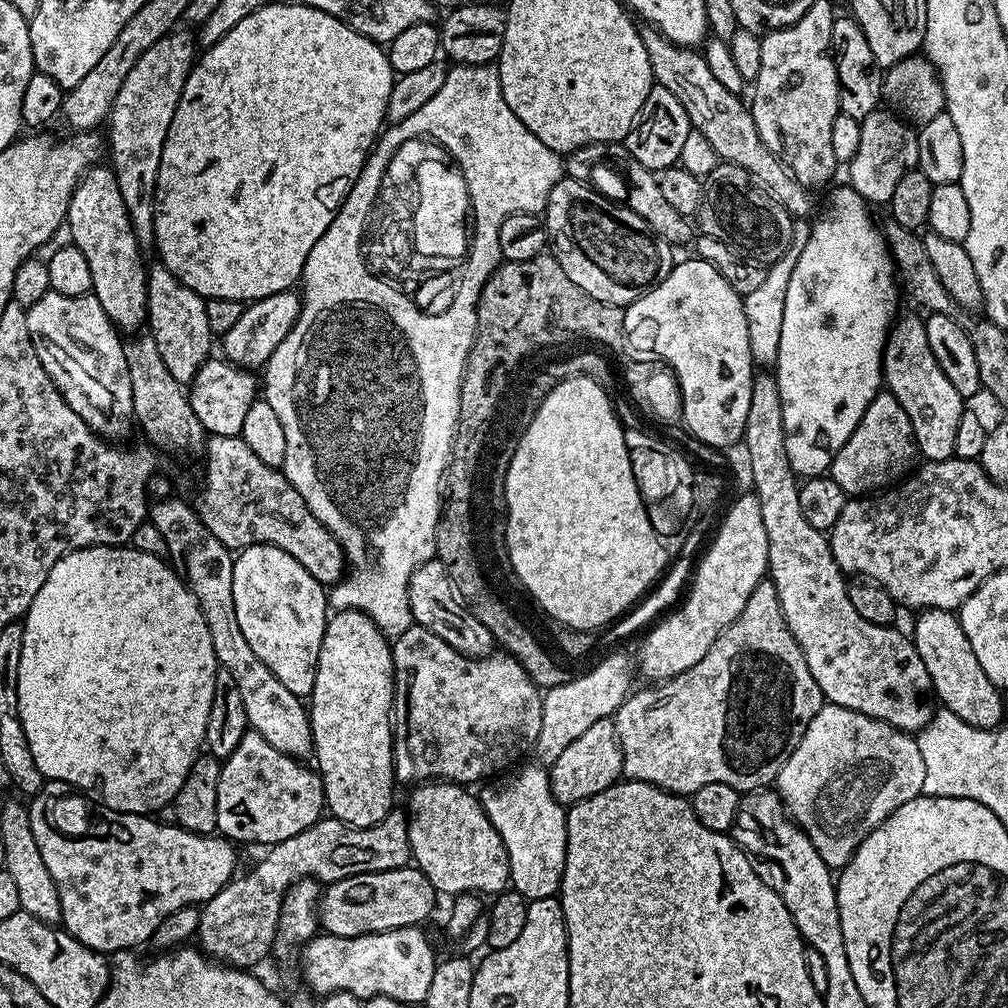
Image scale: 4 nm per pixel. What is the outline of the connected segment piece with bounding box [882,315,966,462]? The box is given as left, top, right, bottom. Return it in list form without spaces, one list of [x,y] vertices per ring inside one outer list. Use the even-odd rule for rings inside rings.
[[[919,315],[902,316],[893,323],[884,344],[883,387],[894,394],[902,410],[906,410],[910,426],[914,426],[917,453],[928,462],[951,460],[956,455],[954,437],[958,418],[962,418],[966,410],[965,397],[960,396],[946,374],[942,374],[942,366],[938,366],[938,358],[934,358],[930,350],[923,319]]]

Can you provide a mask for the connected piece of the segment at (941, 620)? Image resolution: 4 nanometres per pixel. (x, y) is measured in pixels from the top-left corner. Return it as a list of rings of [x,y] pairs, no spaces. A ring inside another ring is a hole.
[[[926,608],[917,616],[920,617],[917,618],[912,632],[910,631],[910,639],[926,665],[926,674],[930,674],[935,699],[967,725],[979,729],[999,727],[1004,716],[1001,689],[990,682],[990,678],[986,678],[986,670],[982,670],[982,665],[978,663],[978,658],[970,647],[966,630],[962,630],[960,625],[959,615],[955,611],[947,612],[941,608]]]

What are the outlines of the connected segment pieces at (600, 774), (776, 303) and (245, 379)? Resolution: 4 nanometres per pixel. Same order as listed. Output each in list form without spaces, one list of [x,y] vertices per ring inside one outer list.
[[[612,718],[591,723],[548,768],[550,790],[558,803],[565,806],[582,802],[594,794],[602,794],[602,790],[617,783],[623,776],[622,746],[618,742],[616,721]]]
[[[793,219],[792,237],[790,246],[786,246],[786,254],[782,254],[782,258],[767,265],[768,273],[765,280],[742,298],[746,310],[746,330],[750,334],[750,350],[757,365],[775,365],[778,342],[782,342],[782,314],[786,310],[786,286],[790,286],[790,274],[794,274],[794,262],[798,262],[798,254],[802,254],[802,246],[806,246],[806,238],[810,238],[811,229],[812,224],[807,219]]]
[[[209,358],[194,374],[191,384],[187,385],[188,401],[198,418],[202,422],[205,433],[213,436],[238,436],[242,430],[250,406],[258,398],[258,380],[251,371],[231,364],[223,358]]]

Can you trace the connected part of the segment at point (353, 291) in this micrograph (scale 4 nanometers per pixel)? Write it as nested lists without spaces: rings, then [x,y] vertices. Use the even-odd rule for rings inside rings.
[[[472,66],[467,70],[460,70],[455,73],[454,78],[449,78],[430,102],[410,118],[406,118],[400,125],[389,123],[381,131],[374,149],[369,152],[368,160],[362,166],[358,178],[352,183],[352,189],[348,191],[348,196],[344,200],[344,205],[338,210],[334,222],[326,226],[326,234],[314,242],[314,250],[306,258],[306,266],[302,277],[302,299],[300,302],[300,313],[294,322],[294,326],[282,342],[278,342],[278,350],[270,354],[267,364],[262,369],[262,396],[270,402],[270,407],[278,414],[282,422],[282,430],[286,430],[286,458],[282,469],[284,477],[302,494],[302,502],[310,506],[310,514],[338,538],[338,542],[344,551],[344,559],[347,564],[343,580],[335,585],[334,590],[328,592],[328,602],[333,609],[353,608],[362,614],[366,614],[374,623],[382,629],[385,636],[395,638],[403,634],[406,629],[412,627],[412,611],[408,601],[408,583],[418,566],[422,566],[427,560],[433,559],[436,554],[436,527],[440,517],[442,501],[440,499],[440,483],[442,482],[441,469],[444,465],[444,456],[452,453],[452,440],[456,437],[456,423],[458,422],[458,406],[462,399],[460,395],[460,381],[464,379],[464,367],[468,361],[468,355],[472,349],[472,343],[476,337],[476,301],[482,294],[484,285],[488,277],[493,276],[498,267],[498,249],[496,247],[496,232],[500,228],[500,223],[505,216],[530,212],[533,214],[543,213],[548,204],[550,190],[565,175],[565,161],[554,151],[542,143],[527,126],[510,110],[510,106],[504,103],[502,86],[498,79],[498,72],[492,66]],[[416,132],[429,132],[430,136],[442,135],[442,142],[447,143],[449,154],[457,159],[458,165],[470,170],[470,183],[473,186],[473,199],[476,203],[476,229],[474,230],[475,243],[470,245],[470,259],[468,266],[471,274],[465,279],[462,285],[462,294],[453,307],[453,311],[448,316],[430,318],[421,312],[418,306],[410,302],[406,293],[392,292],[385,284],[377,283],[377,279],[369,274],[365,267],[361,265],[361,255],[359,253],[357,239],[360,237],[360,224],[364,224],[364,212],[368,212],[368,204],[372,204],[372,196],[376,196],[376,184],[380,184],[380,172],[390,172],[388,163],[390,158],[394,158],[392,148],[400,144],[400,140],[408,140],[408,136],[416,136]]]

